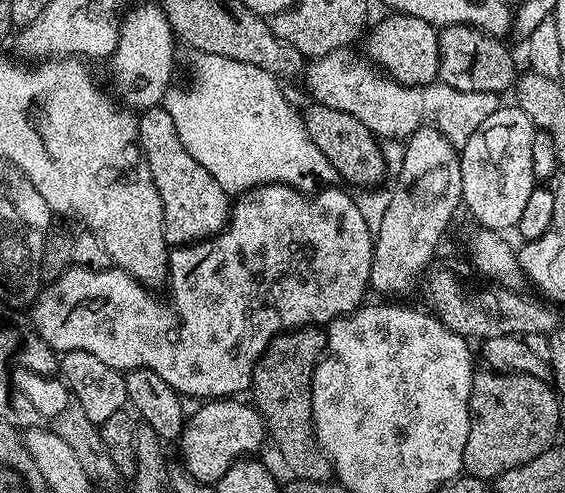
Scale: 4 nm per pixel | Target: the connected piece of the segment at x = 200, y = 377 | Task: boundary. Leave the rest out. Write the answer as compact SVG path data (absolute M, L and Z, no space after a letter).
M261 184L242 193L236 199L239 201L234 201L231 204L231 218L227 221L227 226L222 232L217 233L216 236L210 236L208 240L197 240L193 244L180 244L170 249L165 279L165 289L167 288L168 294L171 295L171 301L168 304L163 300L158 300L151 293L154 291L148 285L140 284L129 273L123 272L117 267L98 269L72 266L68 272L61 274L61 278L57 278L52 284L46 285L40 291L30 309L30 311L32 310L30 323L33 325L35 333L57 354L83 352L82 354L87 356L101 358L101 362L105 362L105 366L113 366L120 370L148 368L153 370L153 374L157 374L157 378L165 378L165 382L169 382L169 386L183 398L194 398L200 402L206 402L220 398L238 397L250 389L253 370L257 366L261 354L265 354L273 337L279 336L283 332L290 332L292 328L326 326L341 316L350 316L356 308L364 303L365 297L363 295L369 292L371 259L375 249L373 228L372 225L367 225L367 220L363 217L358 202L350 196L352 193L342 187L339 187L340 189L335 187L323 186L308 194L300 192L297 188L290 188L287 184Z

